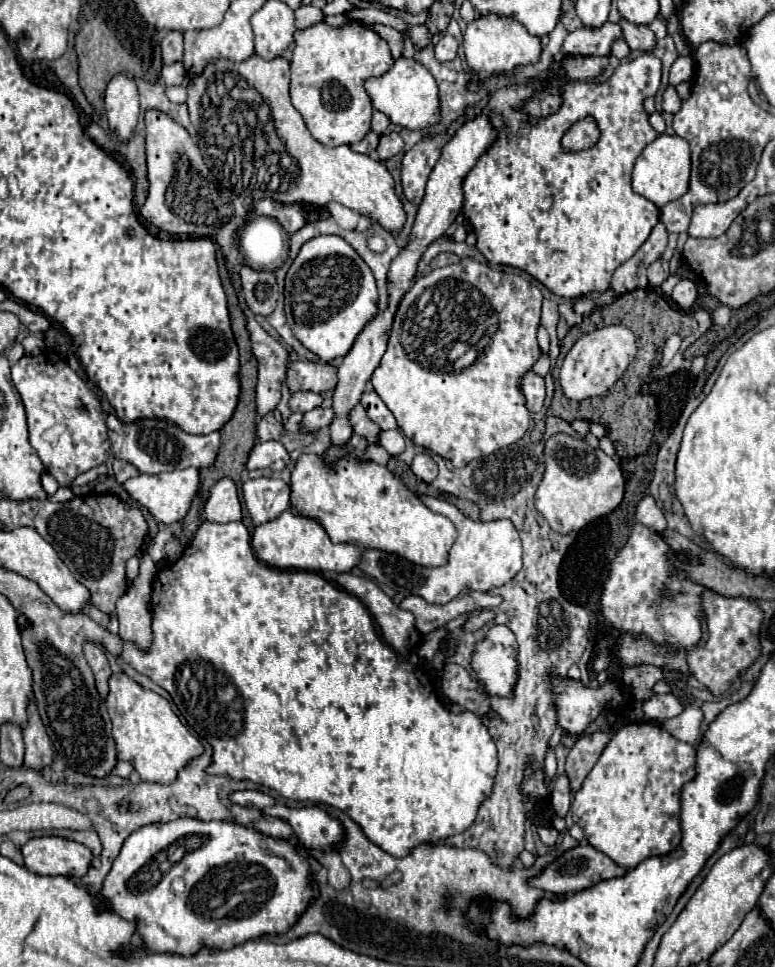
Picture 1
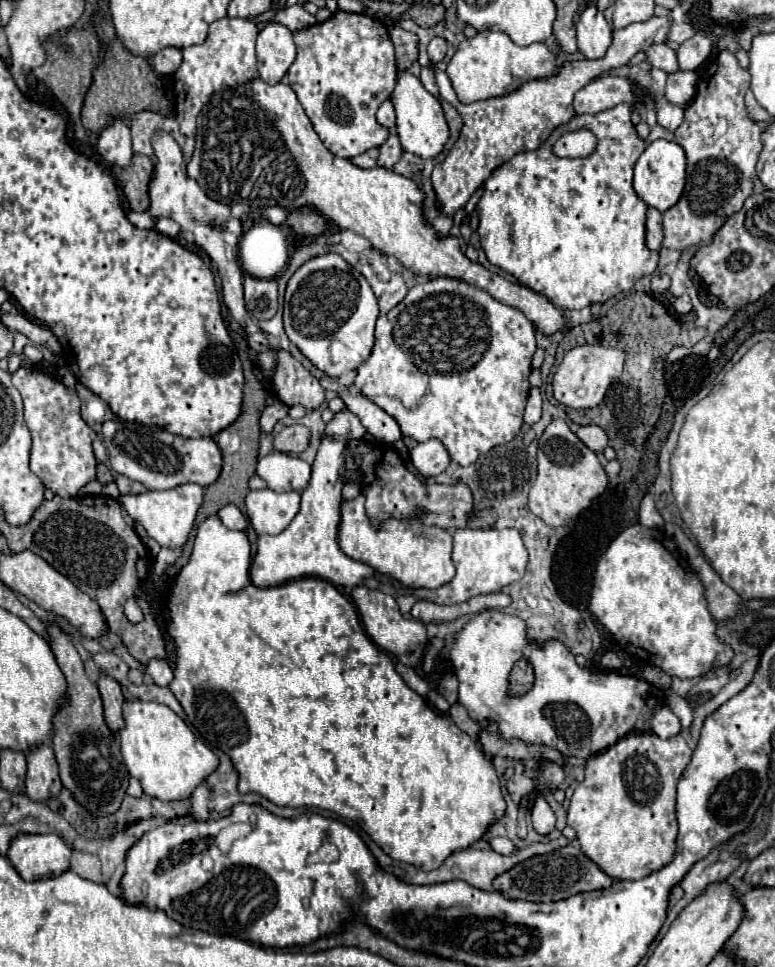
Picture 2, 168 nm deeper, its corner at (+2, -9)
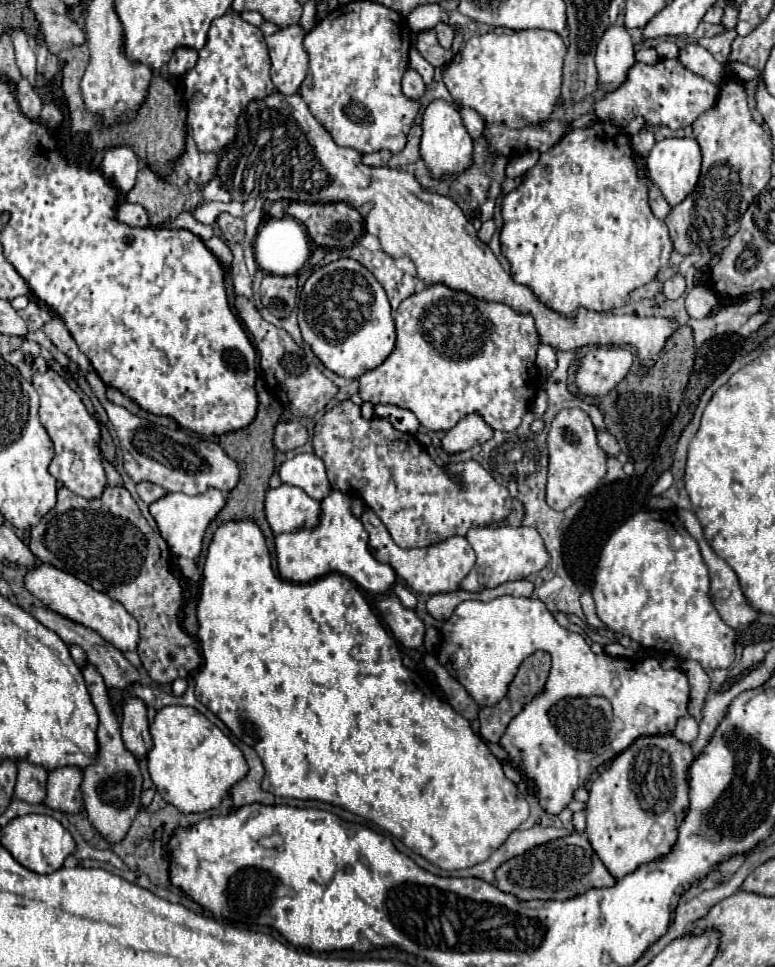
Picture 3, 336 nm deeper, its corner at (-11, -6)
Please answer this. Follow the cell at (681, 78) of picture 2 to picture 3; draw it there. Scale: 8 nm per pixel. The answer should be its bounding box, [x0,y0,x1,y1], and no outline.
[594,58,718,130]

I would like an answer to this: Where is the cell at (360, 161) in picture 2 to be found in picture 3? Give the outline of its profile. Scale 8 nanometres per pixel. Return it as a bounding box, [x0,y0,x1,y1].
[362,150,390,166]

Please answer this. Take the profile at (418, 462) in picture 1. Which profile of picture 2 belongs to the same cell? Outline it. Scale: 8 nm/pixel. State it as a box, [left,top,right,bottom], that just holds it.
[411,439,451,477]

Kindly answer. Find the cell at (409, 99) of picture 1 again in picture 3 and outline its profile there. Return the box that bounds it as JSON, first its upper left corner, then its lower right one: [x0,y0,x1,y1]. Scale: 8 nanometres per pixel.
[420,100,472,176]

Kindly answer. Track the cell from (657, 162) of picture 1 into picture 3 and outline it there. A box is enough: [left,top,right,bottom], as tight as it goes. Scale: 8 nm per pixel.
[646,138,700,206]

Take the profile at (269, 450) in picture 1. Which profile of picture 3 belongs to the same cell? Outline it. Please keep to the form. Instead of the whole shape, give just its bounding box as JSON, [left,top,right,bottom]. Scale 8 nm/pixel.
[278,454,330,500]

